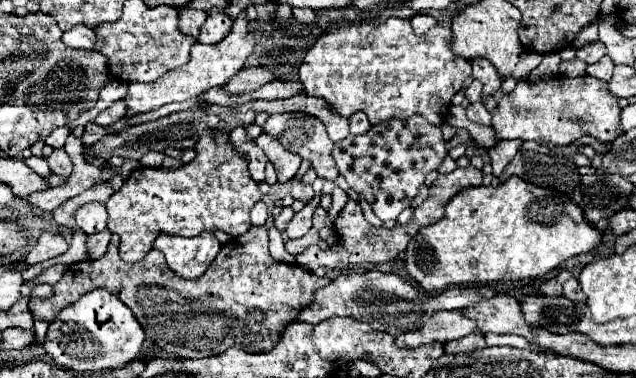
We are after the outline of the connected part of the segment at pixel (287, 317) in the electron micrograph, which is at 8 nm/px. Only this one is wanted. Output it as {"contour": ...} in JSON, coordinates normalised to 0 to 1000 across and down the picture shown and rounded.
{"contour":[[[395,598],[382,624],[351,646],[335,698],[307,741],[291,741],[269,720],[247,661],[234,661],[219,698],[190,688],[187,624],[178,619],[162,683],[112,698],[102,730],[83,757],[80,788],[52,788],[49,810],[46,783],[46,820],[58,841],[83,852],[96,815],[121,799],[146,762],[162,757],[206,815],[228,884],[259,937],[310,952],[354,931],[357,921],[379,921],[385,931],[420,931],[432,921],[445,868],[461,852],[461,836],[511,751],[517,751],[514,730],[495,730],[470,698],[432,693],[420,661],[420,608],[414,598]]]}

